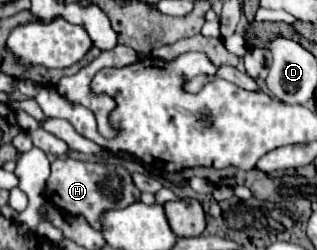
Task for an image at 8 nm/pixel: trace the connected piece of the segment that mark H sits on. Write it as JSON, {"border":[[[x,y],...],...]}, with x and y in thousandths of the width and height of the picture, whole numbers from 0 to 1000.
{"border":[[[180,632],[148,720],[142,792],[211,856],[262,856],[268,880],[312,920],[312,864],[344,832],[394,832],[438,800],[438,760],[413,728],[413,696],[394,664],[363,648],[262,648],[230,632]]]}

